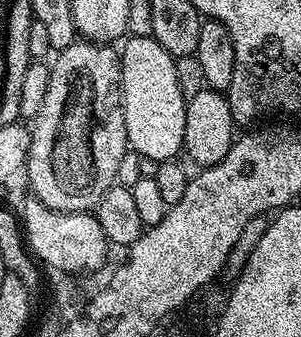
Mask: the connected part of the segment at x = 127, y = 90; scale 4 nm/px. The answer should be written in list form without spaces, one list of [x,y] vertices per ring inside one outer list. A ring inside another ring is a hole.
[[[131,36],[126,46],[121,46],[122,58],[122,110],[124,111],[124,127],[129,148],[141,157],[156,161],[175,160],[184,149],[184,115],[187,98],[180,91],[180,83],[176,83],[175,58],[170,56],[154,38]]]

